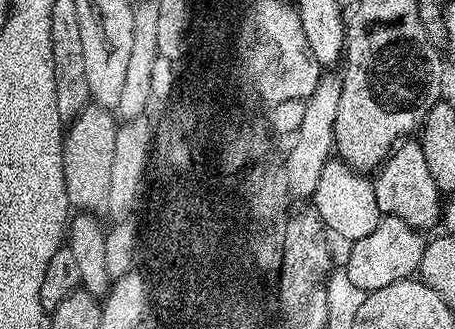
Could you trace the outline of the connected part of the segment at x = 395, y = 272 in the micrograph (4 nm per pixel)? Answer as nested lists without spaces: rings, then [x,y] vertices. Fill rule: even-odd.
[[[381,216],[377,227],[370,235],[351,242],[346,270],[350,282],[364,289],[366,294],[390,287],[390,283],[407,281],[419,270],[426,244],[425,238],[417,230],[411,229],[402,219]]]

